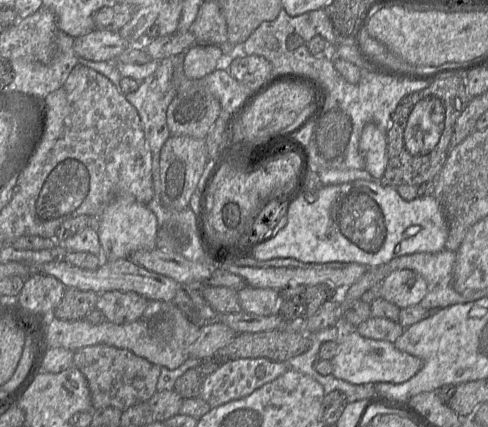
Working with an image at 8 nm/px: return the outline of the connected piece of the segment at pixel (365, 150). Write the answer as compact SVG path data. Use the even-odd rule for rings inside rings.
M367 123L361 133L359 150L365 162L365 170L380 180L387 166L386 135L375 123Z

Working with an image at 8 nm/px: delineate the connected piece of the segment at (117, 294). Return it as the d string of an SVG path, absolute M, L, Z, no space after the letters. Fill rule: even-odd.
M109 291L98 294L96 308L114 324L127 324L142 318L151 300L130 291Z

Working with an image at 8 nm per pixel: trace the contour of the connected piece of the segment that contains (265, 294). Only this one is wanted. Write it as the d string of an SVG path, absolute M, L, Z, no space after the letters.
M245 286L238 290L239 302L244 312L259 315L278 315L281 308L280 291Z

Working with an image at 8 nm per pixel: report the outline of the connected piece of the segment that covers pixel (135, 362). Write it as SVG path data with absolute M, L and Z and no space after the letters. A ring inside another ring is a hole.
M108 345L87 346L74 352L73 367L86 378L91 394L92 410L108 407L124 411L147 402L157 392L161 367L126 349Z

